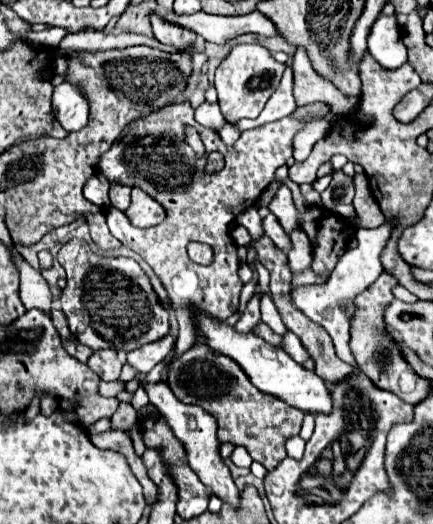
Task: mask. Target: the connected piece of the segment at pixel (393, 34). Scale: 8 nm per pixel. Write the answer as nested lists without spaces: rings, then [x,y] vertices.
[[[379,16],[367,38],[369,54],[387,70],[407,62],[407,48],[401,42],[401,28],[395,16]]]

